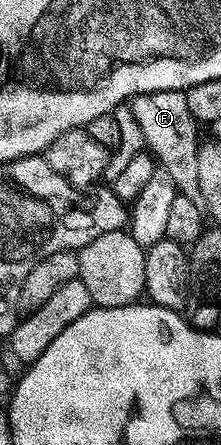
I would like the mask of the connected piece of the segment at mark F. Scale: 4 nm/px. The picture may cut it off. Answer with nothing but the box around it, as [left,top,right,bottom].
[129,91,201,201]

